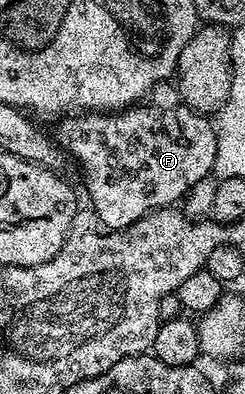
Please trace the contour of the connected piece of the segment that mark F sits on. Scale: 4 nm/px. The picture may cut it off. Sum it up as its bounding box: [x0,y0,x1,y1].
[62,82,216,231]

